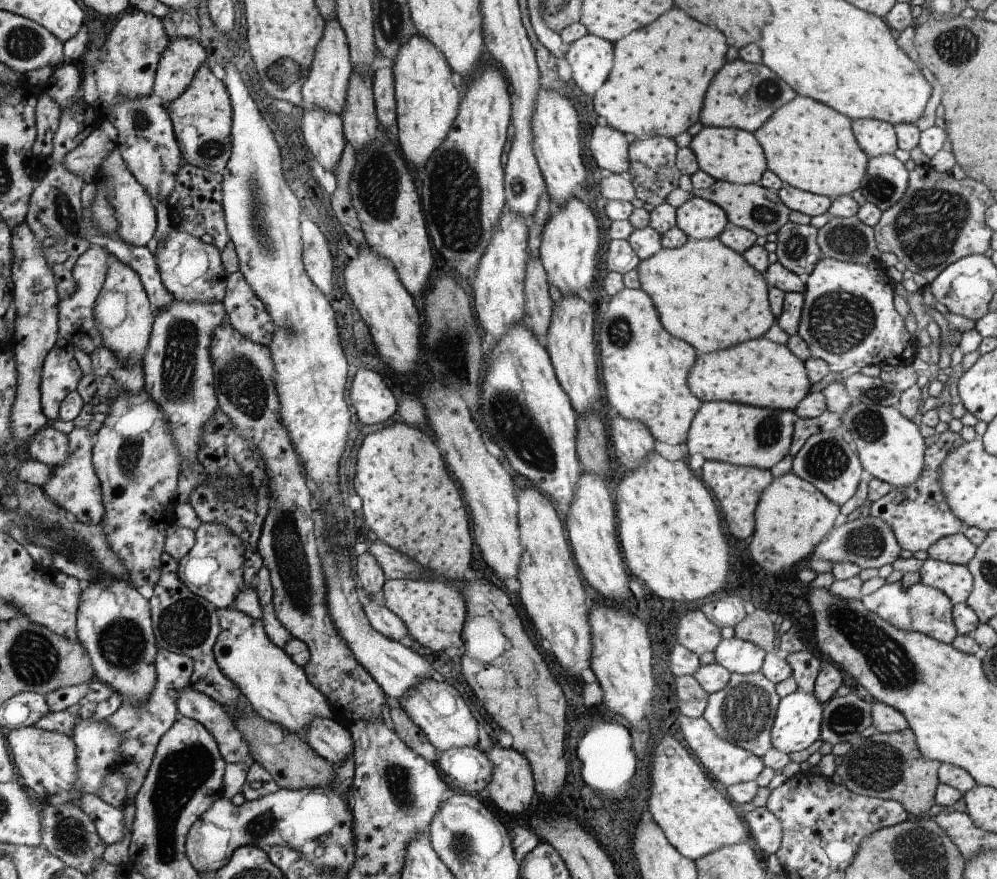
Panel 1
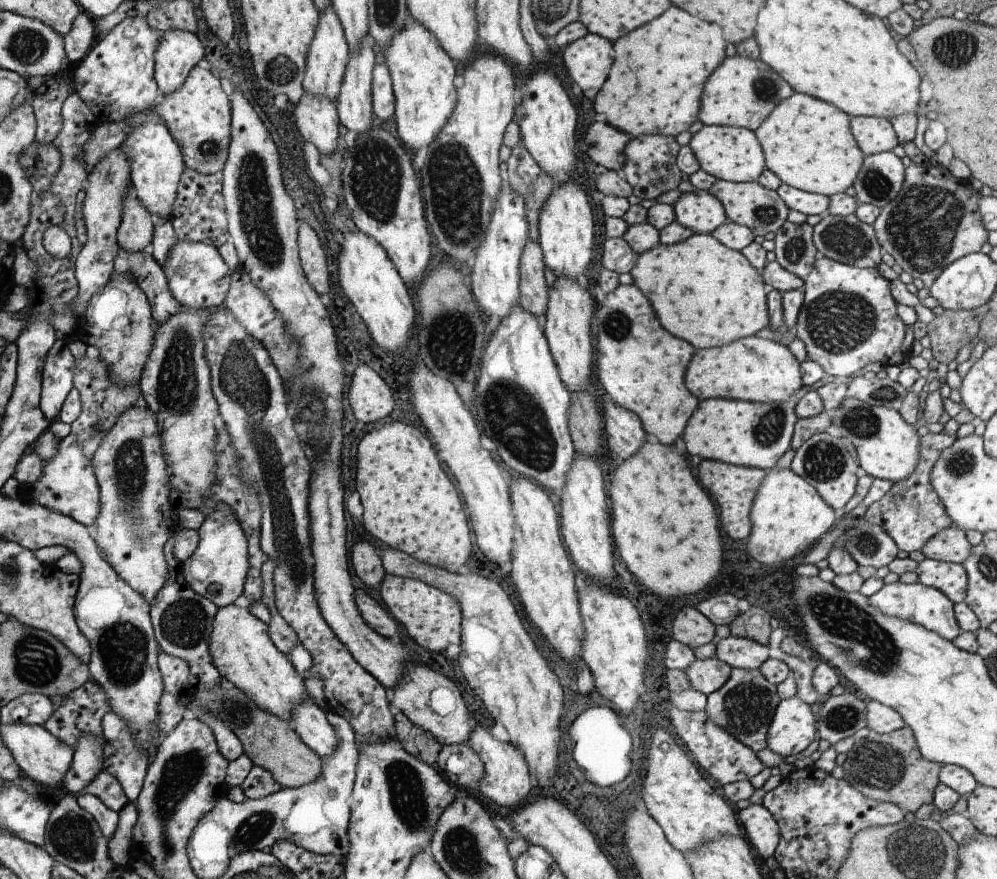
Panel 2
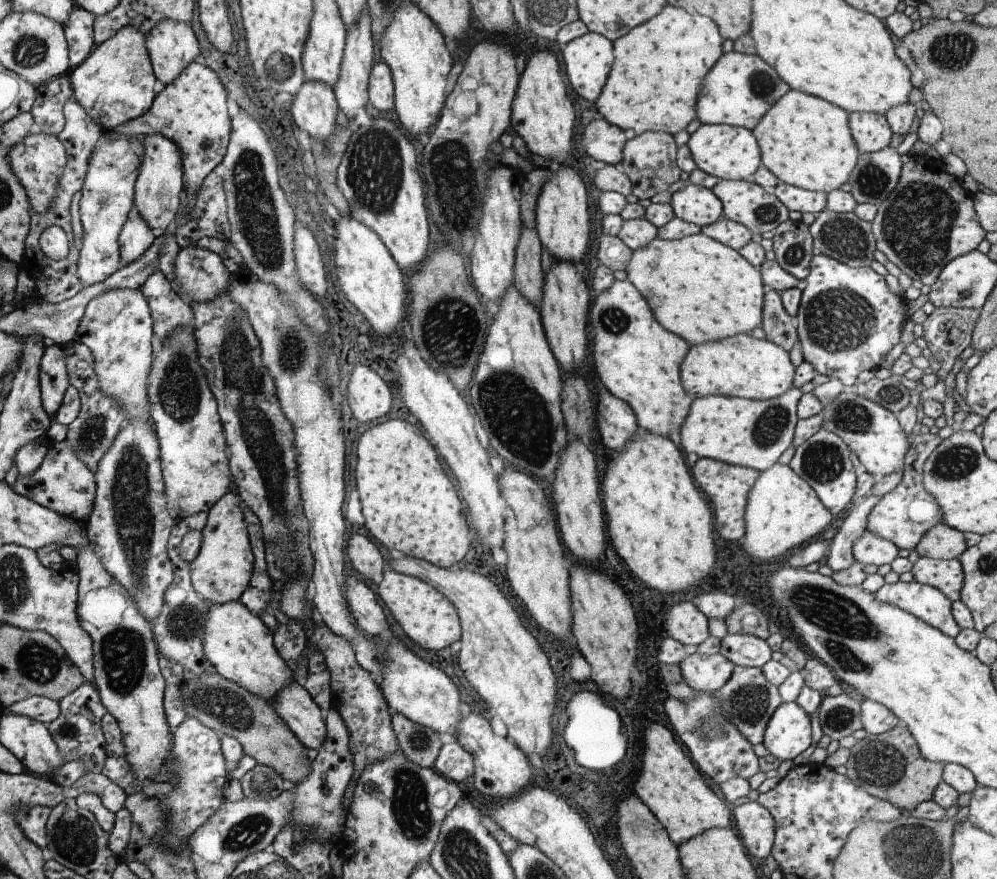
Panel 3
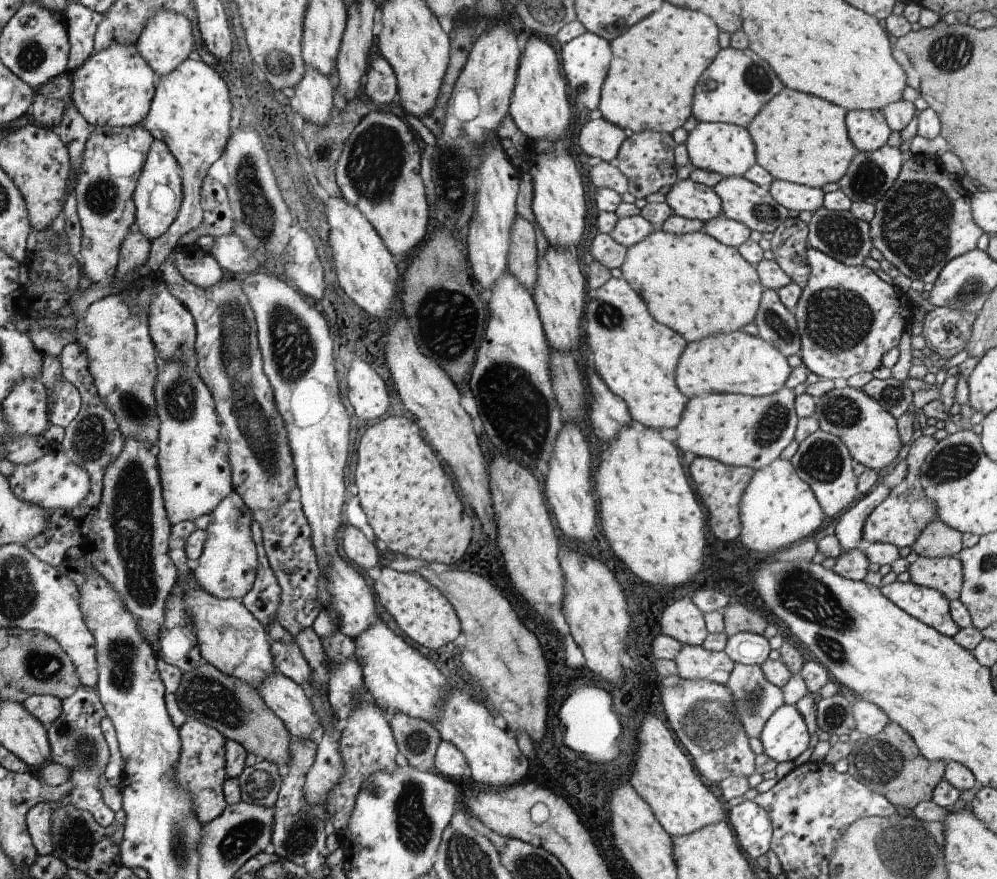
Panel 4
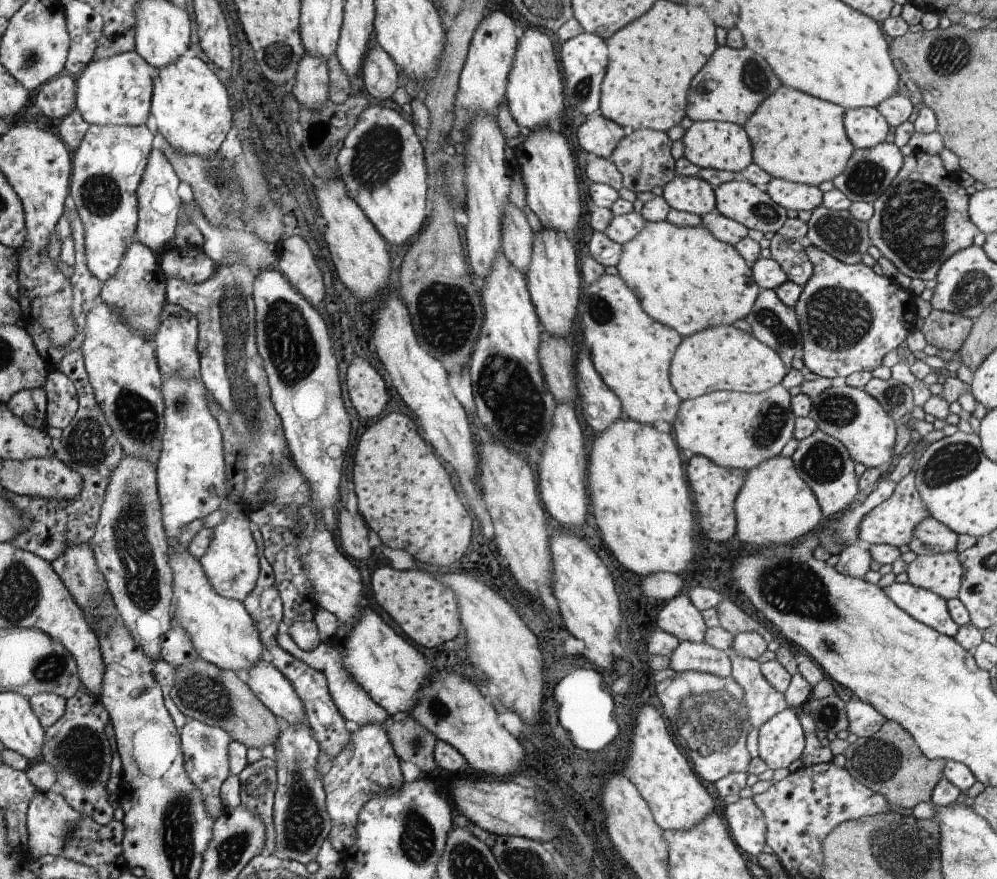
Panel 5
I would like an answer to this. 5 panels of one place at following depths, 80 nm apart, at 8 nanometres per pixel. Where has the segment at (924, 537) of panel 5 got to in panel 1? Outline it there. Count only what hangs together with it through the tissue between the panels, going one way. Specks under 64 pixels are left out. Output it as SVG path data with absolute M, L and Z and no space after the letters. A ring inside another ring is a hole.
M954 533L939 538L930 545L930 559L957 565L967 565L975 556L977 546L963 533Z

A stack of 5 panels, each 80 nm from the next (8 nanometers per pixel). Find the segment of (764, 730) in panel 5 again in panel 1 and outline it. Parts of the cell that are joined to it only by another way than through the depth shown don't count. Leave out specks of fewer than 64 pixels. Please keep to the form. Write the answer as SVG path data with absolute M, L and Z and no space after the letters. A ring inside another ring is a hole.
M796 691L780 699L771 741L780 752L800 752L819 739L823 706L814 692Z

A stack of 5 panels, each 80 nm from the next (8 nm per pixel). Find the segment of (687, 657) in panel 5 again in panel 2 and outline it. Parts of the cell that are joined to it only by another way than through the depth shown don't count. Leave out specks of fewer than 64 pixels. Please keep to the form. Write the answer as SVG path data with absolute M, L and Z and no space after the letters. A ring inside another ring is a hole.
M714 656L709 659L696 659L684 672L689 678L691 688L709 695L728 682L732 669L726 662Z

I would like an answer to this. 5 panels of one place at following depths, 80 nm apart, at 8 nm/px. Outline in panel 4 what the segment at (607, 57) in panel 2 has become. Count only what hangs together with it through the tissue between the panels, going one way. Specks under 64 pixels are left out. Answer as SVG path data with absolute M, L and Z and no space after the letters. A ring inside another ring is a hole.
M588 31L562 45L562 62L569 80L570 98L586 110L599 108L601 93L608 78L609 66L612 64L610 48L610 41Z

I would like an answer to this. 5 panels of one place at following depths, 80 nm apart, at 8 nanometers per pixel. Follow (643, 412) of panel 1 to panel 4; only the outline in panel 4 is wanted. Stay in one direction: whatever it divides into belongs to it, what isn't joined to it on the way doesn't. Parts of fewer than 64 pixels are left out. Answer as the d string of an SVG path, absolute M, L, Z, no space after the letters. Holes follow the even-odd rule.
M610 277L599 289L596 298L586 305L586 338L594 358L594 368L605 383L621 395L629 408L631 418L647 427L676 427L682 411L689 401L676 386L675 370L678 359L687 345L686 339L678 332L656 322L648 312L642 297L622 277Z

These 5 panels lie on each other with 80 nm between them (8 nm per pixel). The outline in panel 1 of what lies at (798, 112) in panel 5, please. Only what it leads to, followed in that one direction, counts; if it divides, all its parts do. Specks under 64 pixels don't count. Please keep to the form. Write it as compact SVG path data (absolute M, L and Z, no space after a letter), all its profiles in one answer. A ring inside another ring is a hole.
M796 95L784 106L778 107L774 114L754 133L764 149L767 169L781 178L786 185L814 194L826 195L832 200L842 195L850 195L862 187L863 174L869 158L864 154L855 139L851 118L810 97Z

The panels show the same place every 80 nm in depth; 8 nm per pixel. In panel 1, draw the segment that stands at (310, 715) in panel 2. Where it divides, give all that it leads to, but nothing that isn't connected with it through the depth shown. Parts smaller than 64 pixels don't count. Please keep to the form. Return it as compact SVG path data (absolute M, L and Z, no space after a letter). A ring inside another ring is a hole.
M314 717L305 730L304 740L331 764L341 763L353 754L353 736L337 717Z

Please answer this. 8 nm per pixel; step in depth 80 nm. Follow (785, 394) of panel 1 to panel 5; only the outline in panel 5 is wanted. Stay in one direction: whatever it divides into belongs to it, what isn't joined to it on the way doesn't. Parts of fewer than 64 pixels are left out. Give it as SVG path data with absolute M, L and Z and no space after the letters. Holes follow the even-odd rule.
M718 325L683 337L671 358L669 379L681 401L714 391L761 393L781 384L788 369L775 350L734 325Z

